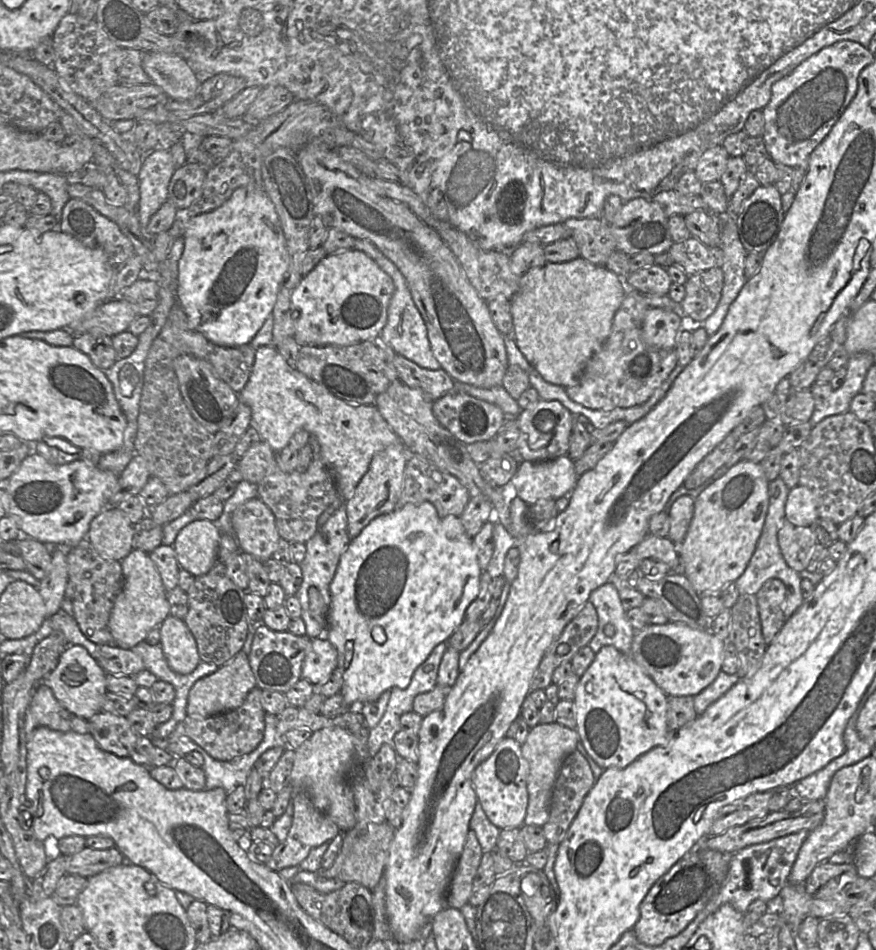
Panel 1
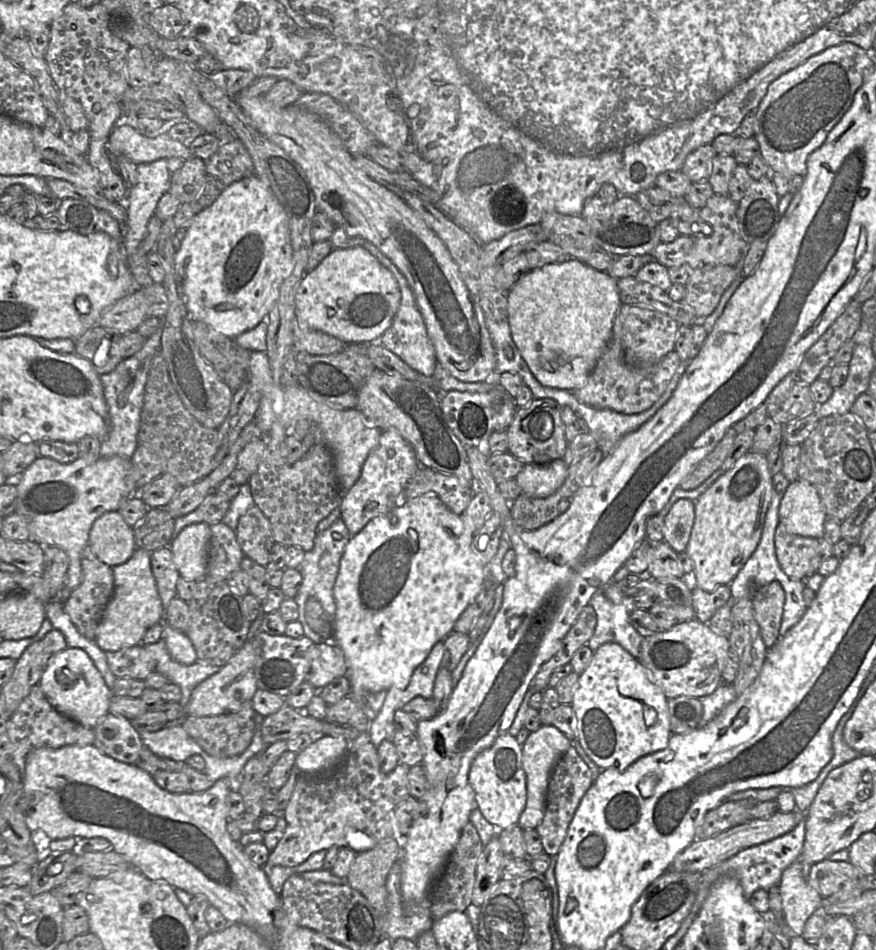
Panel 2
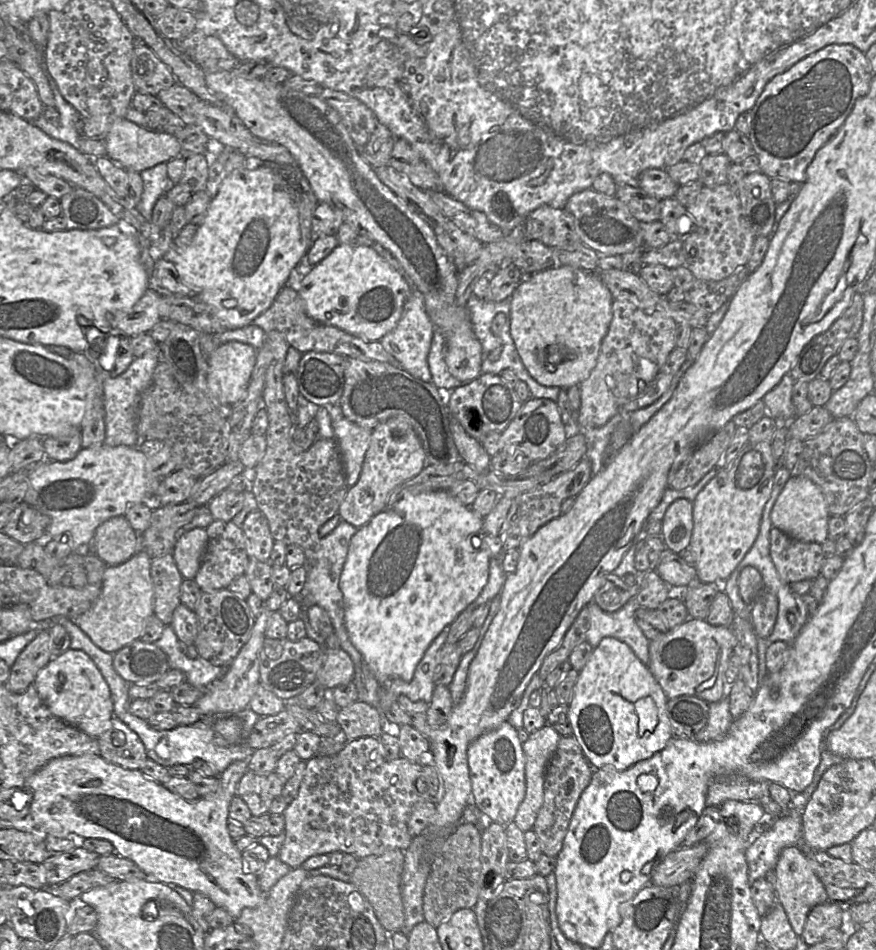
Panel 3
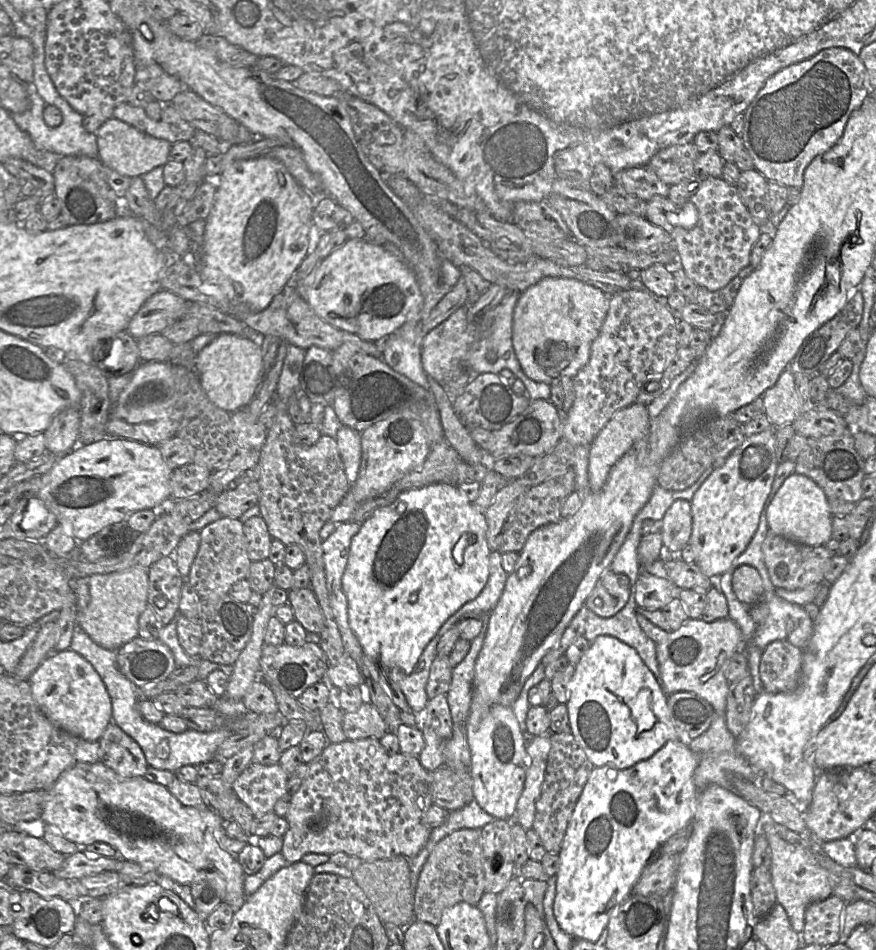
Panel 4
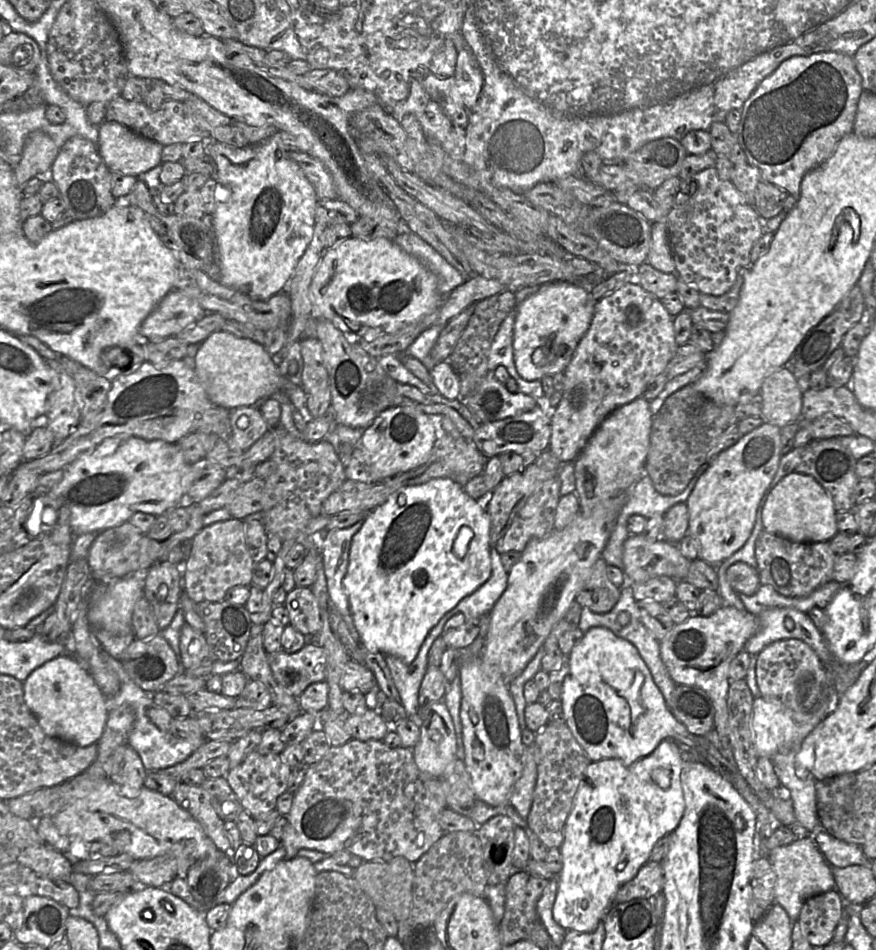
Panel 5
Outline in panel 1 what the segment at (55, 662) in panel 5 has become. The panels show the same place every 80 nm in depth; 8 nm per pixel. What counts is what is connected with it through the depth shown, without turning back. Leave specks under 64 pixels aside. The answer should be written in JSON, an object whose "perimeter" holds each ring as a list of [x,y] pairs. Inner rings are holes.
{"perimeter":[[[68,645],[59,657],[58,665],[40,683],[48,686],[60,704],[69,712],[85,720],[102,711],[106,688],[106,672],[86,648]]]}

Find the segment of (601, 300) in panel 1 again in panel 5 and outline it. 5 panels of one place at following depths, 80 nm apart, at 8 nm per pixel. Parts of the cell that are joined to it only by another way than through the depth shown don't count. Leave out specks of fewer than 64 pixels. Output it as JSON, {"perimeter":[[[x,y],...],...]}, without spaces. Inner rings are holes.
{"perimeter":[[[557,282],[543,287],[526,298],[519,306],[513,335],[513,355],[519,375],[528,381],[540,380],[545,375],[553,375],[565,370],[573,353],[587,332],[594,313],[596,300],[589,288],[571,282]]]}

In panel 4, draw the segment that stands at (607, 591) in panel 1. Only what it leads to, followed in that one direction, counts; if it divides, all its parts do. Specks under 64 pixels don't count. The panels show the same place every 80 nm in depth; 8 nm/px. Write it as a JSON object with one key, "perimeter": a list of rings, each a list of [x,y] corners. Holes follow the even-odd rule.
{"perimeter":[[[629,586],[630,596],[626,605],[611,617],[601,617],[587,608],[585,638],[591,643],[599,635],[616,637],[634,648],[645,665],[660,682],[660,670],[656,655],[656,645],[640,627],[636,619],[635,587]]]}

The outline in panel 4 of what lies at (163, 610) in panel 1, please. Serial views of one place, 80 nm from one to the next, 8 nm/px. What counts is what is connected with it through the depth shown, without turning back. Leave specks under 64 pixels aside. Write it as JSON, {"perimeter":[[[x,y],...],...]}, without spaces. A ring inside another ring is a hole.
{"perimeter":[[[142,566],[131,567],[122,571],[109,574],[96,574],[88,577],[90,602],[88,606],[77,611],[76,625],[101,647],[117,651],[130,640],[138,637],[138,620],[140,614],[148,606],[148,569]]]}

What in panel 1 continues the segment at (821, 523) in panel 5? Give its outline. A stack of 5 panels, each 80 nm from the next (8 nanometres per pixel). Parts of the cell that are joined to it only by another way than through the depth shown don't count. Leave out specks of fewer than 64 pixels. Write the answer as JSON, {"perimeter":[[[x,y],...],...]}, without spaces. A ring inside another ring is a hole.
{"perimeter":[[[801,485],[791,488],[785,504],[785,519],[795,526],[810,527],[818,518],[812,490]]]}

